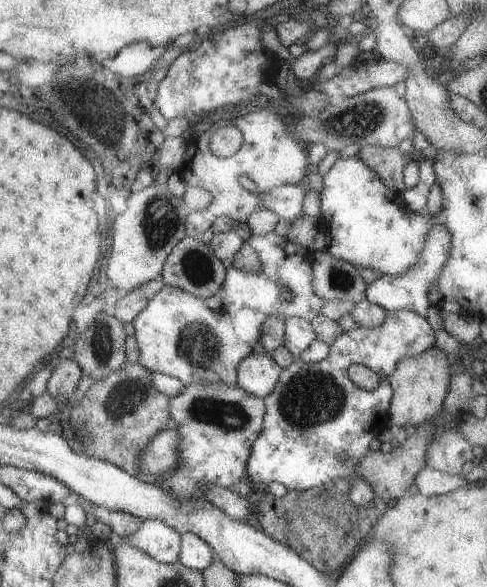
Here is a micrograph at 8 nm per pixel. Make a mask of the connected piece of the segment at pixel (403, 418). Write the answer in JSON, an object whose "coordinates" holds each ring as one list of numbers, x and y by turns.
{"coordinates":[[436,346,430,350,418,354,418,356,406,356,396,362,396,368,386,378,392,396,388,404,388,422,400,428,411,429,424,421,432,419,442,409,442,400,448,390,450,380,449,361,444,352]]}

